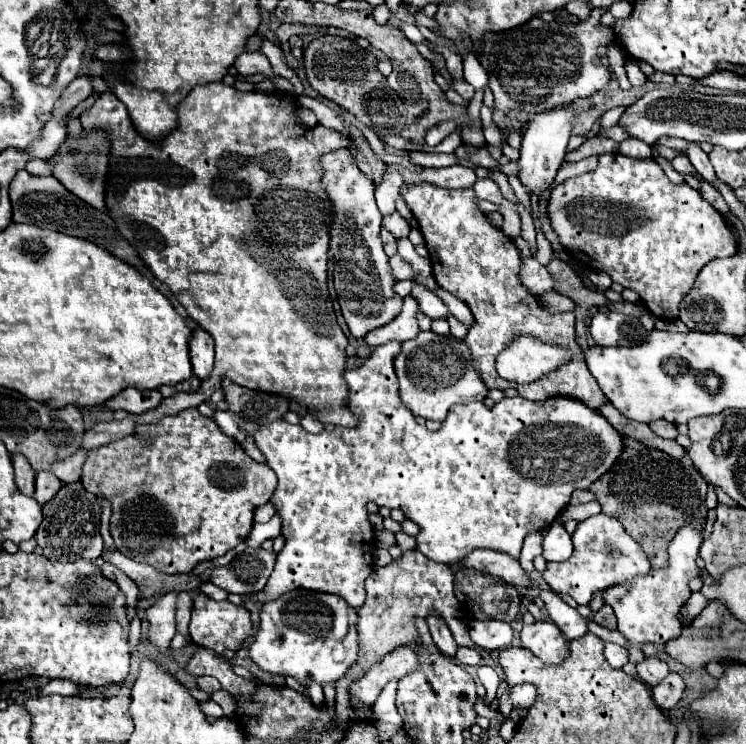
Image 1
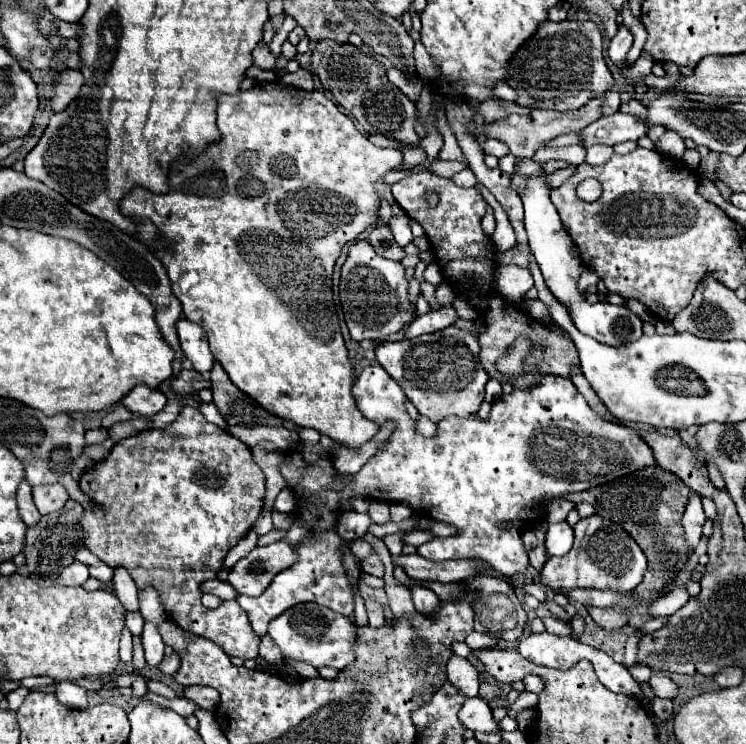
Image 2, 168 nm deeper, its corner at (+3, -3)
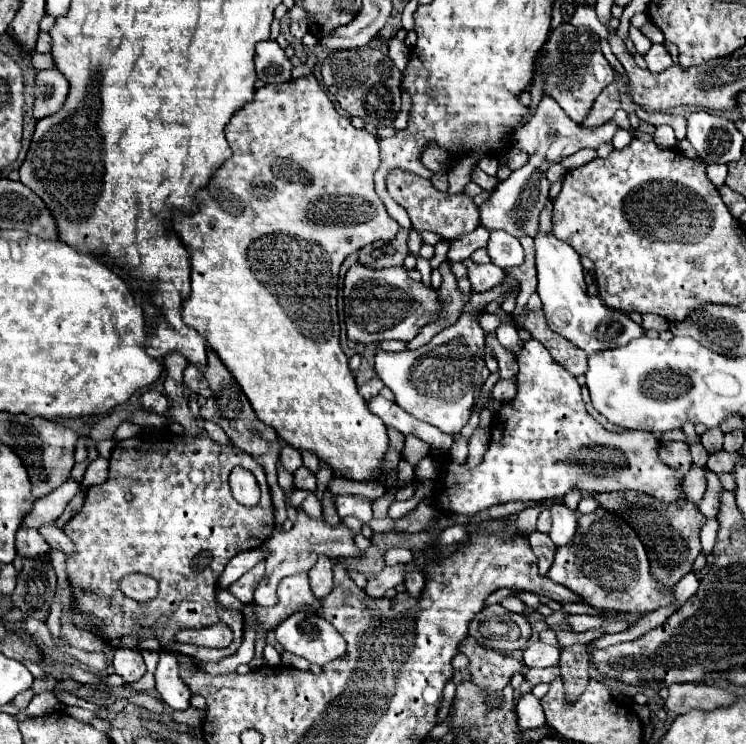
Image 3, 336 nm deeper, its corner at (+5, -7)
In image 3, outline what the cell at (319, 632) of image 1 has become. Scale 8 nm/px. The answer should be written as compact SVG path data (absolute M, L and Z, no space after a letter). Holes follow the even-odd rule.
M297 611L275 629L277 641L285 651L325 665L345 653L343 635L325 619L311 611Z

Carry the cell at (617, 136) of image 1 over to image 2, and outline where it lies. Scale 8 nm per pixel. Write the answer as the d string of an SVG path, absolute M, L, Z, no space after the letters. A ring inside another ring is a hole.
M577 131L577 133L565 133L565 135L559 135L553 141L549 141L549 145L557 145L557 147L561 147L561 145L579 145L581 143L579 135L581 135L581 131Z

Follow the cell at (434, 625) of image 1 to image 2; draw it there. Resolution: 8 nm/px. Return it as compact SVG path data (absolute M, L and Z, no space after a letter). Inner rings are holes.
M415 585L411 587L411 593L413 593L413 603L415 603L415 609L423 615L435 615L439 611L439 597L427 589L427 587L421 587L421 585Z

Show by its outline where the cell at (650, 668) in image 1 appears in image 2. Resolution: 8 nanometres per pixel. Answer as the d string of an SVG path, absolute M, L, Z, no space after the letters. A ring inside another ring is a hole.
M653 671L651 679L649 679L649 685L651 685L651 689L655 691L655 695L657 695L657 697L675 699L675 695L677 695L677 685L671 681L671 677L669 677L667 673Z

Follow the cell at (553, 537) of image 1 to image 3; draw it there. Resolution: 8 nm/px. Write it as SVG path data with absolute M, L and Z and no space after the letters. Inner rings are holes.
M555 503L551 505L551 531L549 537L553 539L555 545L565 545L571 541L575 535L579 513L571 511L565 503Z

